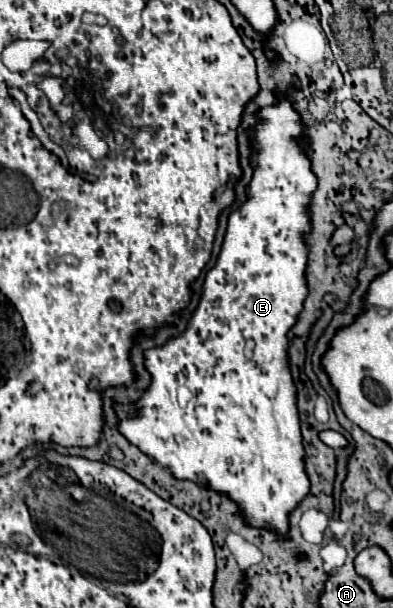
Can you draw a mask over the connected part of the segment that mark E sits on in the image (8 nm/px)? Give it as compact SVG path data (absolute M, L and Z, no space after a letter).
M275 93L275 97L277 101L273 105L257 111L257 121L251 125L249 145L253 151L249 163L253 177L247 189L247 201L229 215L221 253L205 277L199 305L187 329L165 345L143 353L151 385L129 407L113 403L113 409L119 417L117 431L155 459L155 463L169 469L175 479L187 479L199 487L227 495L235 501L237 515L247 525L273 531L279 539L287 539L289 513L297 509L311 489L303 463L305 447L299 427L297 387L287 359L287 333L297 323L307 297L305 269L309 251L305 235L311 233L309 205L317 189L317 179L311 171L311 159L307 155L309 139L301 115L287 95Z

